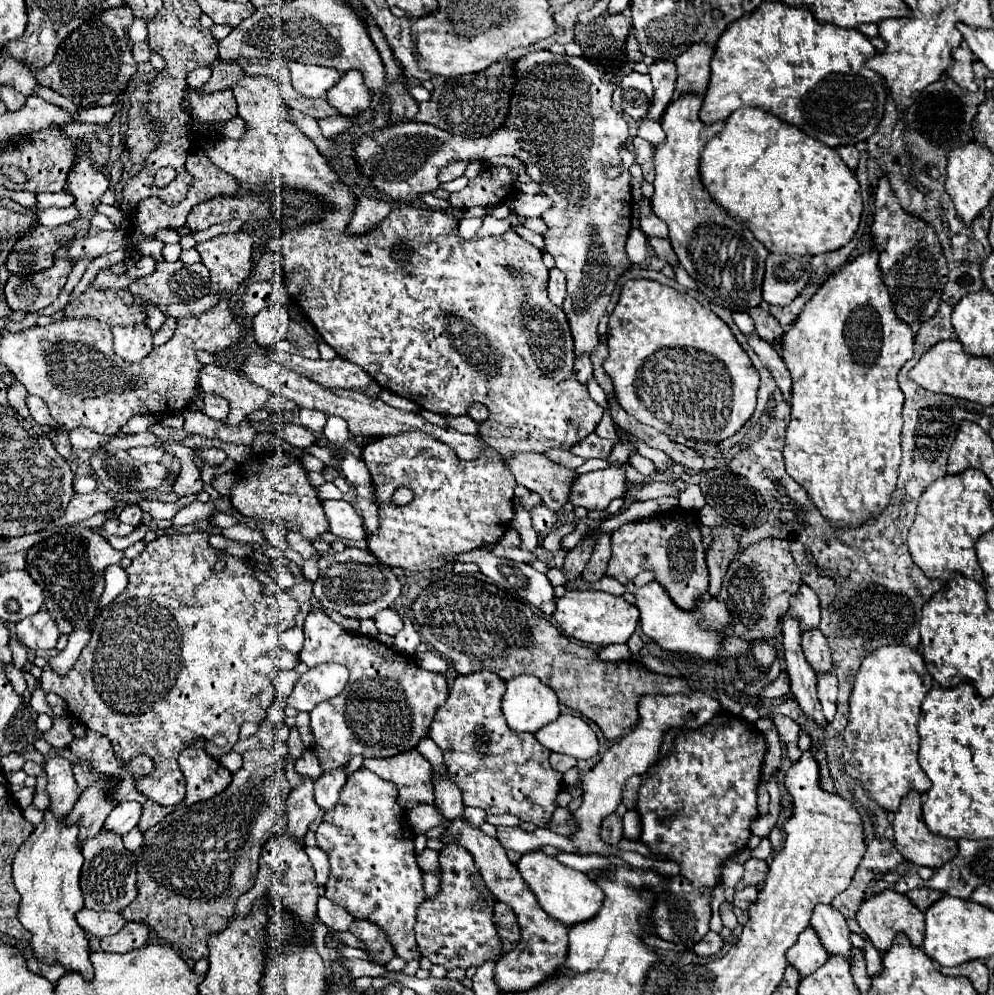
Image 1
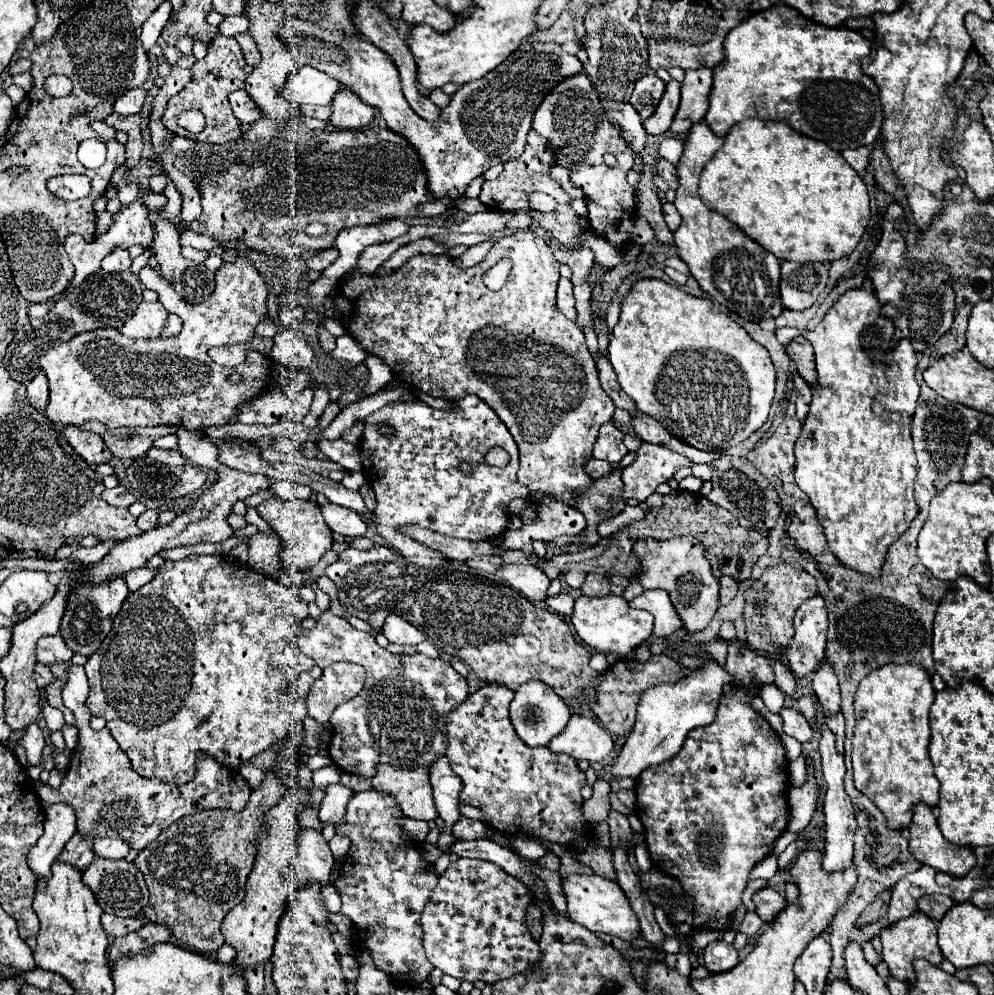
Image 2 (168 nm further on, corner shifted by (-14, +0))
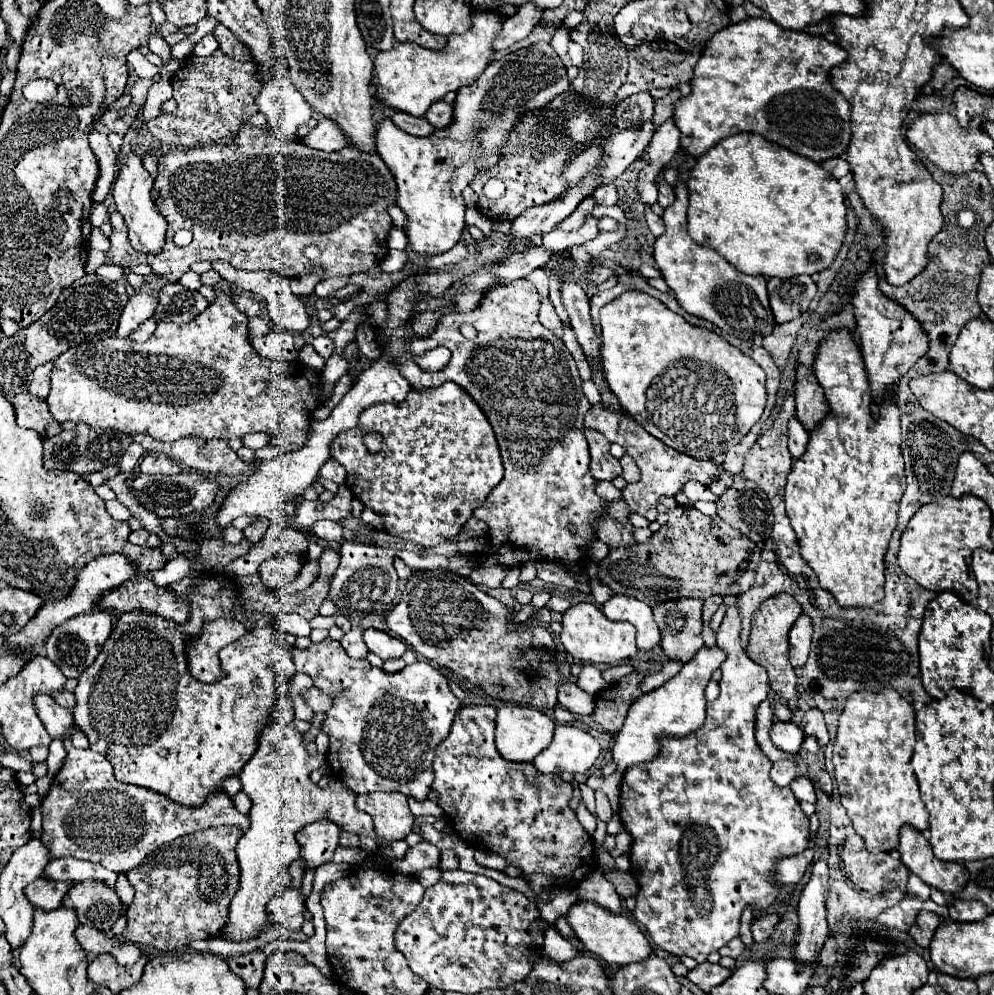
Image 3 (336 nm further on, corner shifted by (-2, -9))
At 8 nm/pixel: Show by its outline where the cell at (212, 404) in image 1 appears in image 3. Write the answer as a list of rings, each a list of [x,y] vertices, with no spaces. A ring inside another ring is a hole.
[[[246,434],[246,436],[242,436],[242,444],[250,450],[264,448],[268,444],[268,434]]]

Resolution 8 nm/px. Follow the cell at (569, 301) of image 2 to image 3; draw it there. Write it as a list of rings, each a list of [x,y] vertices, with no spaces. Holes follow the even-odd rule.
[[[550,300],[542,302],[542,308],[540,308],[540,322],[542,322],[552,334],[556,334],[558,338],[562,336],[562,322],[560,322],[560,318],[558,318],[558,314],[556,314],[556,310],[554,310],[554,306],[552,306]]]

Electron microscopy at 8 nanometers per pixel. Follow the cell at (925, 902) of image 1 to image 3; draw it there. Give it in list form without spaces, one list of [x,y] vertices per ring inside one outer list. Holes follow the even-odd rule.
[[[920,912],[918,914],[918,920],[916,924],[910,928],[910,936],[914,938],[914,942],[920,946],[920,948],[928,948],[930,946],[930,940],[936,932],[936,928],[940,926],[940,918],[932,912]]]

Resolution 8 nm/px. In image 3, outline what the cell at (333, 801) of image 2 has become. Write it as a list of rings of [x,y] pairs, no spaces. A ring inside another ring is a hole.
[[[316,820],[300,834],[296,834],[296,840],[300,842],[300,860],[304,870],[314,870],[322,864],[328,864],[332,860],[334,850],[338,848],[338,836],[340,828],[330,820]]]

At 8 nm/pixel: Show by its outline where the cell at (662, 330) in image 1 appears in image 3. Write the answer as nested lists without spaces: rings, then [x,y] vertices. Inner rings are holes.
[[[628,292],[600,312],[602,366],[620,406],[654,438],[692,458],[714,458],[738,444],[760,420],[766,406],[764,370],[752,358],[710,330],[688,324],[660,300],[644,292]]]

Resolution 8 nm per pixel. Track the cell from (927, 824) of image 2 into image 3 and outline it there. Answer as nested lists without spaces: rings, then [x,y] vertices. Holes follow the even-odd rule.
[[[904,826],[900,830],[898,852],[902,856],[902,864],[912,874],[940,892],[956,894],[968,882],[968,870],[958,862],[938,860],[924,834],[912,826]]]

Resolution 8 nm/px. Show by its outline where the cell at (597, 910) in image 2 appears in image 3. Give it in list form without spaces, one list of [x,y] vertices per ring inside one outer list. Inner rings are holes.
[[[592,902],[574,904],[568,912],[568,924],[574,928],[578,940],[584,944],[588,952],[596,954],[598,958],[610,964],[626,966],[626,964],[642,962],[652,954],[652,946],[636,922],[620,914],[608,914],[606,910],[600,910],[600,906],[592,906]]]

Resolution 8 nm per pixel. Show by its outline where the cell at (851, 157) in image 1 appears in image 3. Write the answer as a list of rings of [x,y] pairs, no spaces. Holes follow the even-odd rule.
[[[830,158],[828,162],[822,162],[822,168],[826,168],[834,178],[842,178],[842,176],[846,176],[850,172],[848,162],[842,160],[842,158]]]

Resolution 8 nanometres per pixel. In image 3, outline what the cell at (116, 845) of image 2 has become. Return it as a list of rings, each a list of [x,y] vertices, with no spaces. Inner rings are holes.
[[[56,858],[50,860],[42,872],[44,878],[48,880],[60,880],[60,882],[84,882],[84,880],[94,880],[100,884],[106,884],[108,888],[114,888],[118,874],[106,870],[100,864],[92,864],[86,860],[76,860],[76,858]]]

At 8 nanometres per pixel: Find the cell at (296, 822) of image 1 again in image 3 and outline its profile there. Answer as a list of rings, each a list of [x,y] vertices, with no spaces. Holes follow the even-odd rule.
[[[286,888],[268,902],[268,906],[266,906],[268,924],[282,928],[284,932],[300,930],[302,922],[304,922],[304,918],[302,918],[304,908],[306,906],[304,906],[304,898],[302,898],[300,890]]]

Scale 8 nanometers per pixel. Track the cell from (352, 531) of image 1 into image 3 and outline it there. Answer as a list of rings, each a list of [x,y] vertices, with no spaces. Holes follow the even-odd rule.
[[[332,520],[316,522],[312,526],[312,532],[324,542],[342,542],[342,538],[344,538],[344,528],[338,522],[332,522]]]

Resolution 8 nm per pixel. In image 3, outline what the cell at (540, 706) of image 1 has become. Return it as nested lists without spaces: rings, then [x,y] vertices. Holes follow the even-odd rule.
[[[506,704],[496,716],[496,750],[510,762],[532,762],[554,736],[554,722],[536,708]]]

